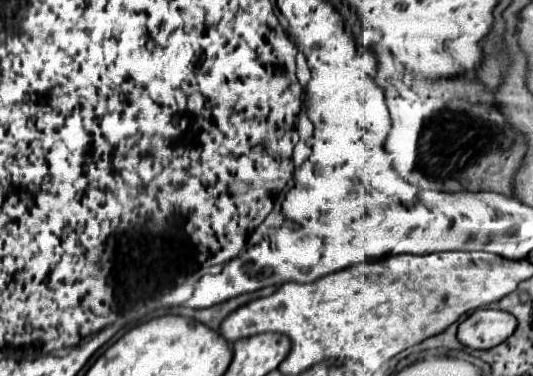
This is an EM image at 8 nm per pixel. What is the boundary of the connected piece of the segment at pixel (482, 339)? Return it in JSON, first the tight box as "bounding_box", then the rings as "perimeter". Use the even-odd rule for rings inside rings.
{"bounding_box":[458,309,516,349],"perimeter":[[[478,309],[458,325],[458,341],[470,349],[492,349],[516,327],[516,317],[498,309]]]}

